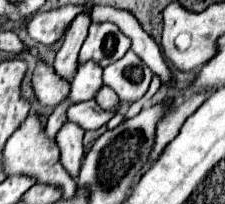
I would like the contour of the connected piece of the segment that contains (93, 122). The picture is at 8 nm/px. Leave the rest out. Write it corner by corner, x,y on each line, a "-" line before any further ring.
94,100
82,102
82,104
74,104
68,108
68,120
80,124
84,130
98,130
100,126
106,126
106,122
118,114
122,110
122,106
130,106
126,102
118,102
114,108
110,110
102,110

